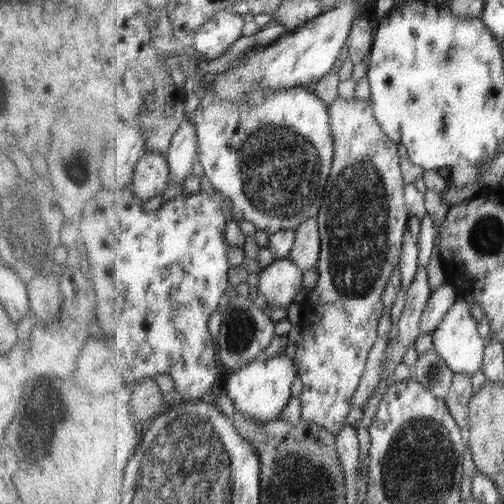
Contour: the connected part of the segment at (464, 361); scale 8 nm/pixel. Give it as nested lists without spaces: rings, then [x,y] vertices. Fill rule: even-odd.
[[[459,298],[437,330],[432,333],[434,349],[455,373],[473,376],[475,372],[479,372],[483,368],[485,347],[489,343],[486,337],[483,338],[479,334],[477,326],[479,323],[471,316],[469,304],[464,299]]]

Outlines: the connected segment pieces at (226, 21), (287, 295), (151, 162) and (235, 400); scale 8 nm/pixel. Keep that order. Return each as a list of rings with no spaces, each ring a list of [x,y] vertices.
[[[228,10],[218,12],[197,32],[193,48],[201,58],[208,61],[223,56],[231,44],[243,37],[247,19]]]
[[[290,258],[275,259],[259,271],[257,290],[270,306],[283,306],[295,302],[299,288],[303,287],[303,270]]]
[[[146,152],[136,164],[132,189],[144,202],[153,196],[162,196],[170,184],[170,166],[164,154]]]
[[[285,354],[277,358],[259,358],[257,361],[249,363],[247,366],[239,369],[238,371],[230,372],[225,380],[224,389],[227,391],[227,396],[232,401],[235,410],[259,423],[269,423],[282,416],[283,410],[291,401],[291,386],[298,376],[298,365],[296,358],[288,358]]]

